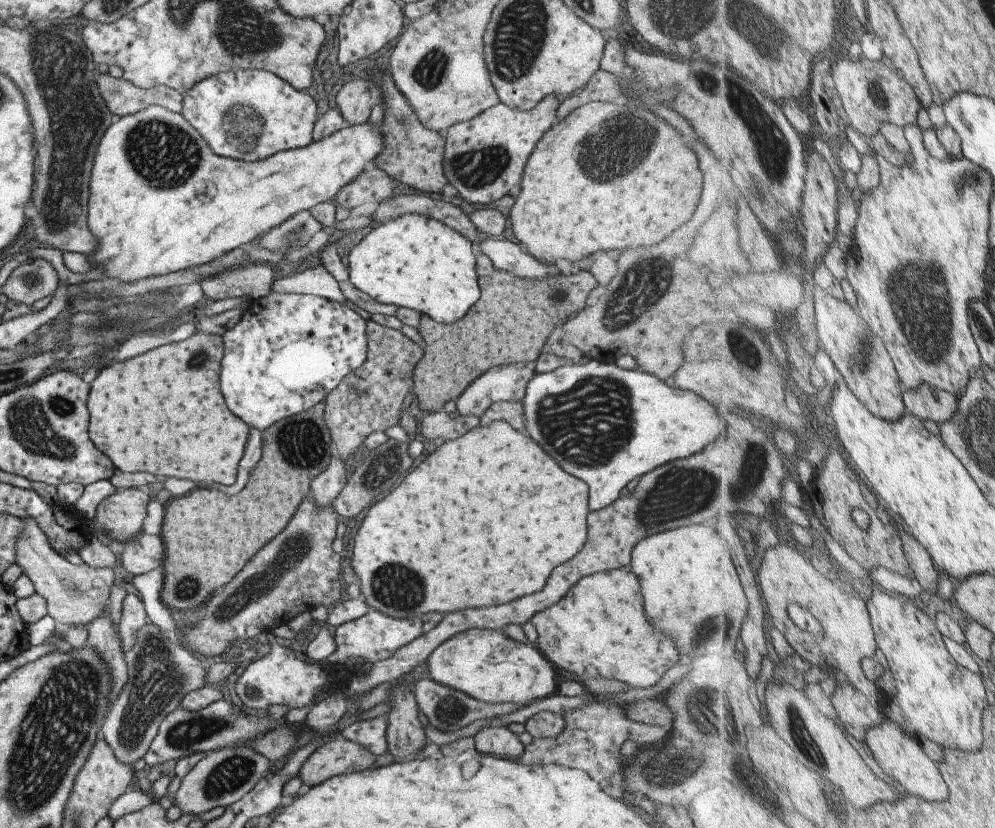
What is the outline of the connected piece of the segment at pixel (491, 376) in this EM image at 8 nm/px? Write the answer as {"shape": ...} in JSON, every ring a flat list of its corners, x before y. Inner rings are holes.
{"shape":[[502,366,482,373,457,399,461,416,481,417,499,401,518,402,524,398,528,382,536,376,534,366]]}

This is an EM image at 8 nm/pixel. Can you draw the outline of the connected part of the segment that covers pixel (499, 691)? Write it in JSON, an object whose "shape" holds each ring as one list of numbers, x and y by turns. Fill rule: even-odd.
{"shape":[[466,630,445,640,426,659,430,678,490,704,526,704,557,693,556,672,536,645,522,644,503,631]]}

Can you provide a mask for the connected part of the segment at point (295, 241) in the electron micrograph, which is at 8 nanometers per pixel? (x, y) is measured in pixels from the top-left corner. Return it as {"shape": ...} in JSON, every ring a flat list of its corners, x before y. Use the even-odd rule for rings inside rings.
{"shape":[[303,210,290,216,284,220,282,224,275,226,262,234,259,239,260,244,274,252,274,254,284,254,288,256,292,252,292,248,296,246,306,246,308,240,322,230,323,223,318,222,309,210]]}

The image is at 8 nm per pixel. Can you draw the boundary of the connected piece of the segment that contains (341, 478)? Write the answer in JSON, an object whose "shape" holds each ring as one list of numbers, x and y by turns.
{"shape":[[334,453,328,468,316,476,310,485,308,495,314,500,314,504,322,508,333,504,347,482,346,476,346,462,342,462,342,458]]}

